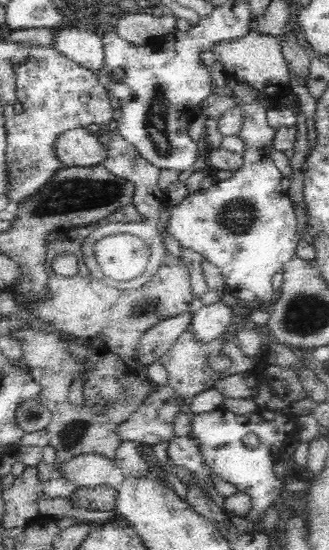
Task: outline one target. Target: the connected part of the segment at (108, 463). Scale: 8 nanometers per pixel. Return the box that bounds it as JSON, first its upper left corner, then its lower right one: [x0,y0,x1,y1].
[54,453,125,488]

